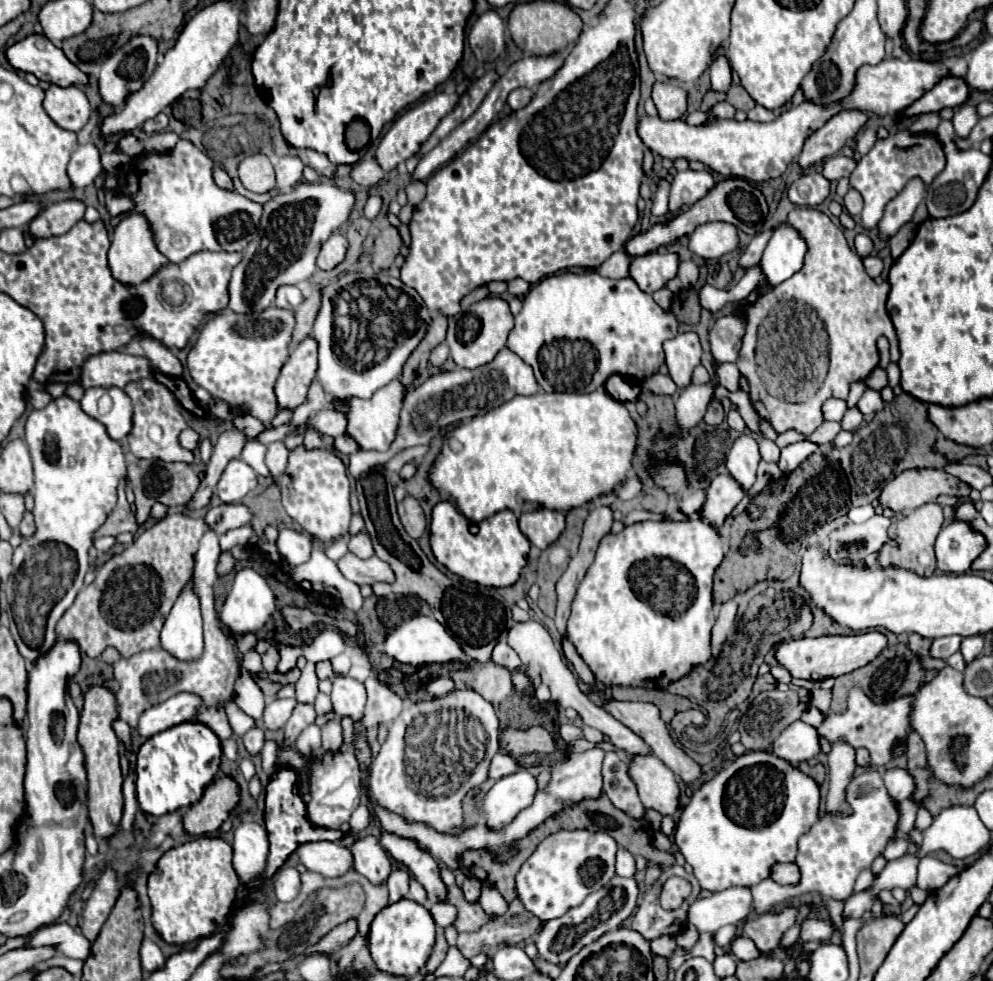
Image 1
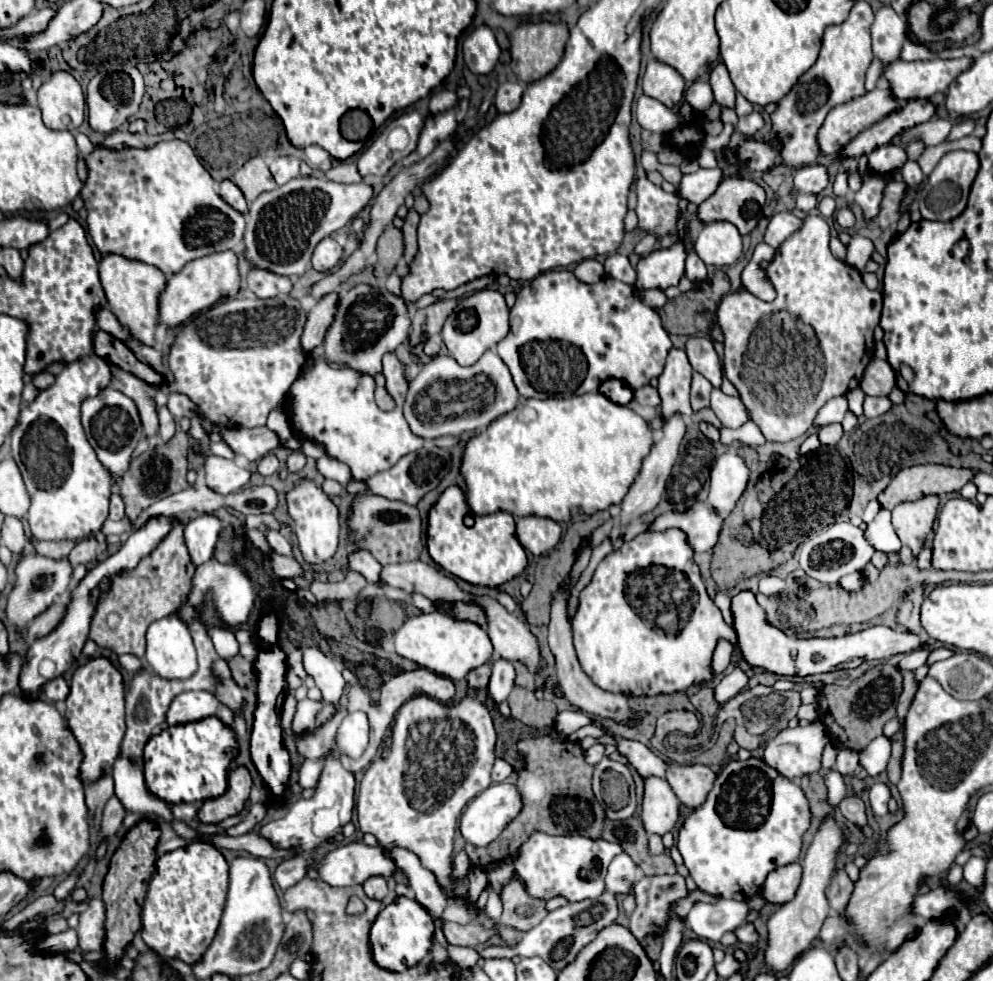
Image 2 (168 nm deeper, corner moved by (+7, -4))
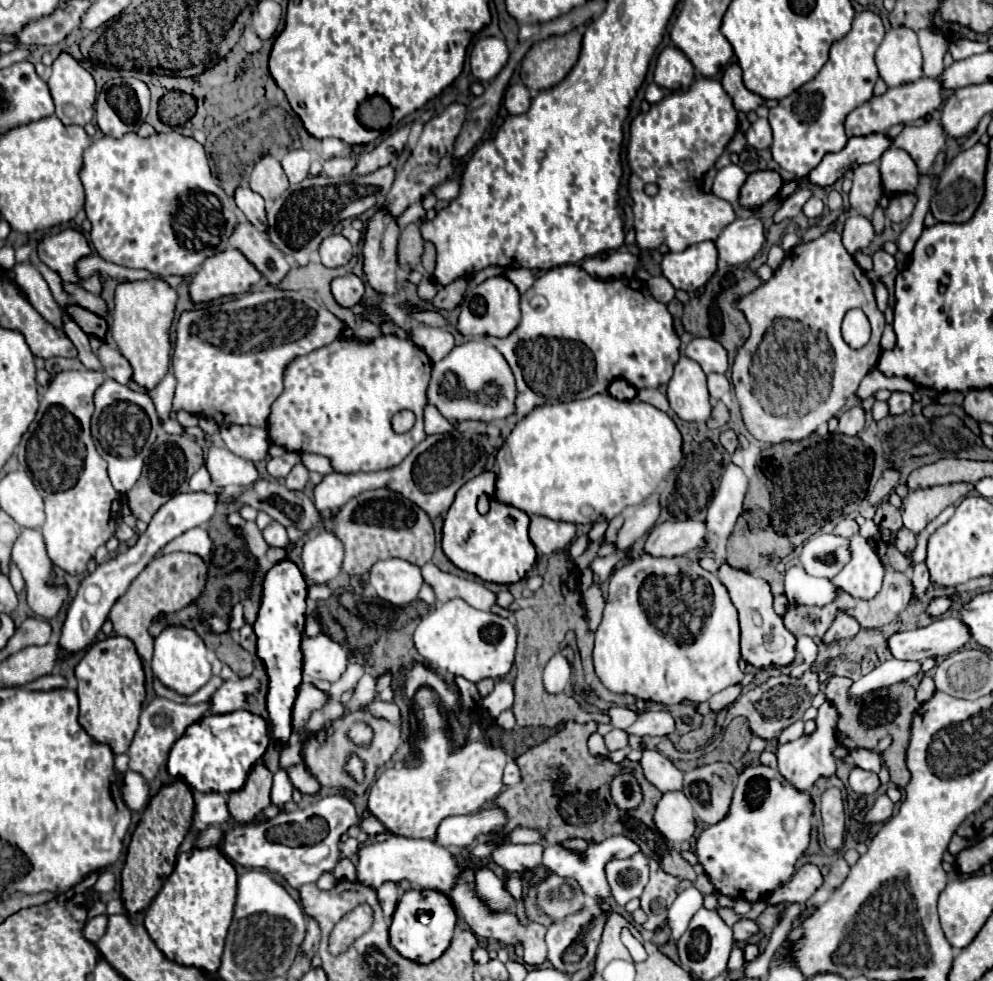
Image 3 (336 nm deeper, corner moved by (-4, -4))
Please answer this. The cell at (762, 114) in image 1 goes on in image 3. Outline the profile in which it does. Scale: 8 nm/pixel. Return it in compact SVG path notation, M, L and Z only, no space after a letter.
M758 118L748 130L746 130L746 140L752 148L764 150L772 144L772 128L766 118Z

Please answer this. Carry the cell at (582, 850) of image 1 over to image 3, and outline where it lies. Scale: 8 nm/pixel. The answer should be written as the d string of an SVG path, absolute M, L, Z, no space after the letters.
M612 836L612 838L606 838L602 842L592 842L586 846L584 852L576 852L576 850L570 850L570 848L564 848L562 844L552 844L552 846L546 846L544 848L544 854L542 854L542 866L546 870L550 870L552 874L560 876L560 878L574 878L582 892L588 896L588 898L594 898L594 900L602 900L606 902L610 898L610 888L608 888L608 880L606 880L606 864L616 858L616 860L622 860L622 858L628 858L632 854L636 854L640 848L626 836Z

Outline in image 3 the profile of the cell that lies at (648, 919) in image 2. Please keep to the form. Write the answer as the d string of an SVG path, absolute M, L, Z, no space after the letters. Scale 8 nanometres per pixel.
M650 860L650 882L646 884L640 902L642 910L648 914L648 920L642 924L644 930L654 932L666 924L666 910L678 894L680 878L666 874L656 860Z

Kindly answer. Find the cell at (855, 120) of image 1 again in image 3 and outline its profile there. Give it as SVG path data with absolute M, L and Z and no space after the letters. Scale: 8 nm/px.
M920 78L916 82L888 88L886 94L872 96L872 100L860 104L860 108L854 108L846 116L846 136L852 138L852 136L866 136L872 132L888 132L896 124L916 122L916 120L924 118L926 114L934 112L936 108L940 108L940 104L942 104L940 90L942 88L940 88L938 80L930 80L930 78Z

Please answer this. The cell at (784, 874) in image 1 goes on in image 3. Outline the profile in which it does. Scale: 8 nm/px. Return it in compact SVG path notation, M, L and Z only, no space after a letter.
M804 864L786 884L782 884L780 888L776 888L776 892L772 892L772 896L768 898L770 904L806 904L808 898L822 886L822 874L818 870L818 866L814 864Z

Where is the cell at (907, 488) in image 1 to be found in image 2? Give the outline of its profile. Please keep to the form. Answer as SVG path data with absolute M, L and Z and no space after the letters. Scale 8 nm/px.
M919 464L911 468L903 468L877 496L881 508L893 510L901 502L917 500L927 494L949 494L959 492L969 480L973 480L977 472L969 468L953 468L941 464Z

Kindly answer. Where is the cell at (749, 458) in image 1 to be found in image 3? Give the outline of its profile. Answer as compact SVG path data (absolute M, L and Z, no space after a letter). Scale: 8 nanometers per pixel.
M728 464L728 468L722 474L718 492L712 498L712 504L708 508L706 526L708 532L718 538L728 538L736 518L742 514L742 500L748 488L748 476L744 470L736 464Z

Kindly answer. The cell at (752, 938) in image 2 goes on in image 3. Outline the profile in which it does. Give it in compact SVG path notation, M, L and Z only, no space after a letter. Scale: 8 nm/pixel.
M738 920L736 924L734 924L734 940L738 940L738 942L746 942L746 940L750 940L754 934L758 934L758 926L756 926L756 922L754 920Z

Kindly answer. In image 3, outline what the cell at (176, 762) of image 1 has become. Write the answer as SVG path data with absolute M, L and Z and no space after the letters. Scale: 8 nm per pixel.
M238 710L230 714L210 714L200 718L198 722L190 724L186 732L174 742L170 756L168 756L168 774L172 780L184 780L194 792L236 792L244 786L244 780L250 772L250 768L256 764L256 760L262 758L270 744L268 736L268 724L260 716L248 712L248 710Z

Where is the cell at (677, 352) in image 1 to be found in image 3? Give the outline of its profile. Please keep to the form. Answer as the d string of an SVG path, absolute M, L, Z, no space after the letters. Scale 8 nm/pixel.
M680 356L674 366L674 376L668 382L670 408L686 422L706 422L710 418L710 396L706 388L706 374L700 364L688 356Z

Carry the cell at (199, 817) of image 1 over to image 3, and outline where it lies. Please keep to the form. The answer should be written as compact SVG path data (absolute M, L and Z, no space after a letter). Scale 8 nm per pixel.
M258 762L250 770L244 788L230 794L228 812L240 824L252 822L264 808L270 806L270 788L272 788L272 774L264 764Z

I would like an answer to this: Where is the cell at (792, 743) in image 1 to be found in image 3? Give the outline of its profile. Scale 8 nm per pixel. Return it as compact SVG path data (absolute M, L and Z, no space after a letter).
M824 702L818 708L818 718L816 718L816 732L804 734L798 740L786 742L782 746L778 746L776 750L776 758L778 758L778 772L790 780L794 784L794 788L798 790L810 790L812 784L822 778L822 776L832 776L836 770L836 758L834 758L834 748L838 746L838 732L836 732L836 720L838 720L838 712L832 706L832 702Z

